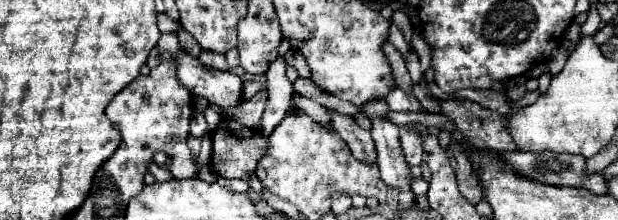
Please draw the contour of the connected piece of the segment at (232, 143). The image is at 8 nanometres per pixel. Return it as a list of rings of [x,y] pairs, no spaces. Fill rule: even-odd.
[[[240,129],[240,135],[226,133],[224,135],[212,135],[214,151],[210,167],[214,173],[226,177],[226,179],[250,179],[250,173],[256,169],[256,163],[266,153],[268,139],[262,137],[254,129]]]

